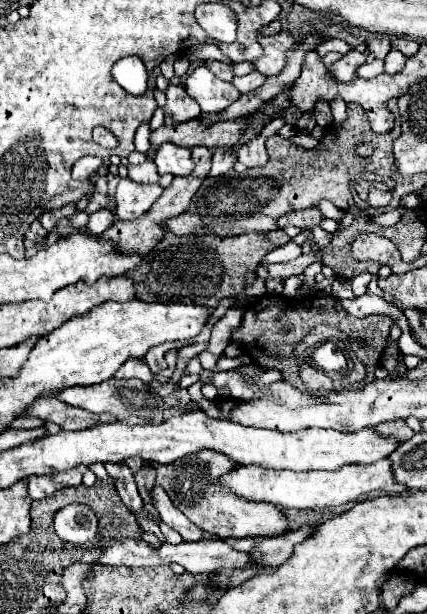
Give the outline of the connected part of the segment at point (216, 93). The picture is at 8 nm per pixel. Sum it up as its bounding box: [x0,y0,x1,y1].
[186,66,240,112]

